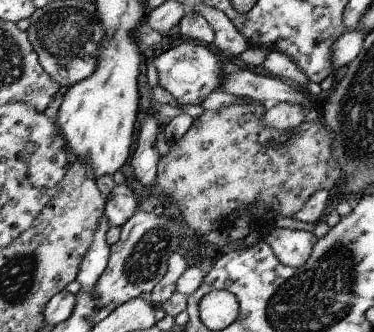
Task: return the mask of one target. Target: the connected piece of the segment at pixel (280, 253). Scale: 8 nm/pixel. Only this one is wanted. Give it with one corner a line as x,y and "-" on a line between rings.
274,227
265,241
283,265
298,268
307,263
318,239
309,231

